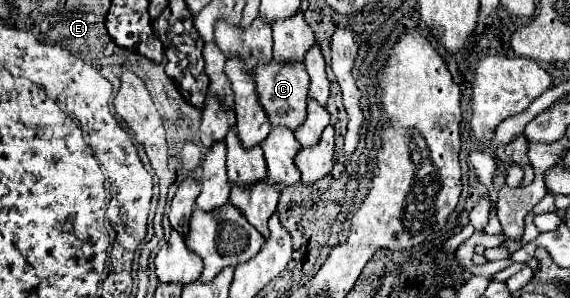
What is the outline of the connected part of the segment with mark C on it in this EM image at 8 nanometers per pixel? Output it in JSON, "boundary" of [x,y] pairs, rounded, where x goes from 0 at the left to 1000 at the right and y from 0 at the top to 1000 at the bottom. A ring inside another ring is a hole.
{"boundary":[[[475,198],[472,211],[458,211],[458,225],[451,225],[447,265],[454,339],[468,372],[475,419],[500,419],[511,440],[525,426],[535,399],[535,346],[542,305],[542,252],[535,238],[535,211],[486,211],[482,198]]]}

